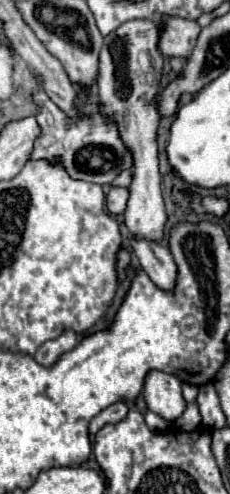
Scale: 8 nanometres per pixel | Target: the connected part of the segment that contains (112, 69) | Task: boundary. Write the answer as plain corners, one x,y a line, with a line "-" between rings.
132,19
122,23
116,31
104,37
100,49
98,67
98,87
102,113
106,113
120,129
126,147
134,155
134,181
130,185
130,199
124,211
126,227
134,239
150,239
160,243
164,237
166,211
160,193
160,173
158,173
158,147
156,129
160,123
154,95
160,91
162,75
162,53
158,49
160,39
160,19

